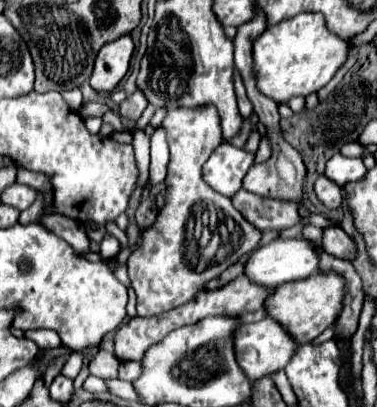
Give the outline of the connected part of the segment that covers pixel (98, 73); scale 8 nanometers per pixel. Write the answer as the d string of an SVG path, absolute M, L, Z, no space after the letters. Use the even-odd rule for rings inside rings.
M128 34L116 38L114 42L104 44L96 56L88 84L98 92L112 92L128 72L132 50L134 50L134 42Z

